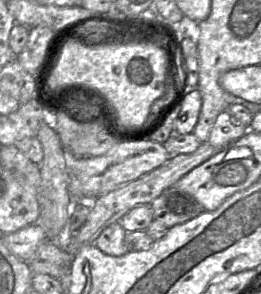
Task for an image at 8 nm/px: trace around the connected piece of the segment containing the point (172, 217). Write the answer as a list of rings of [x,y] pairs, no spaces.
[[[172,186],[150,204],[155,221],[167,228],[186,223],[204,212],[202,205],[190,194]]]

